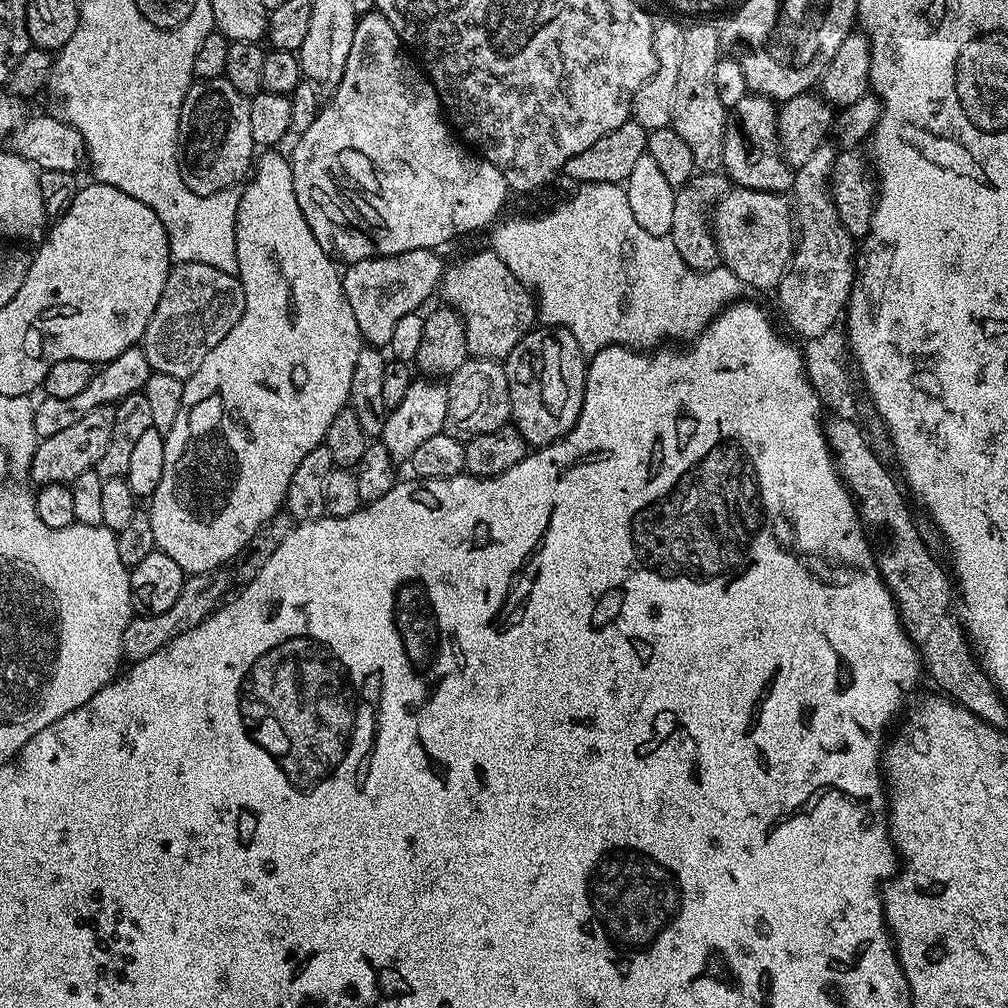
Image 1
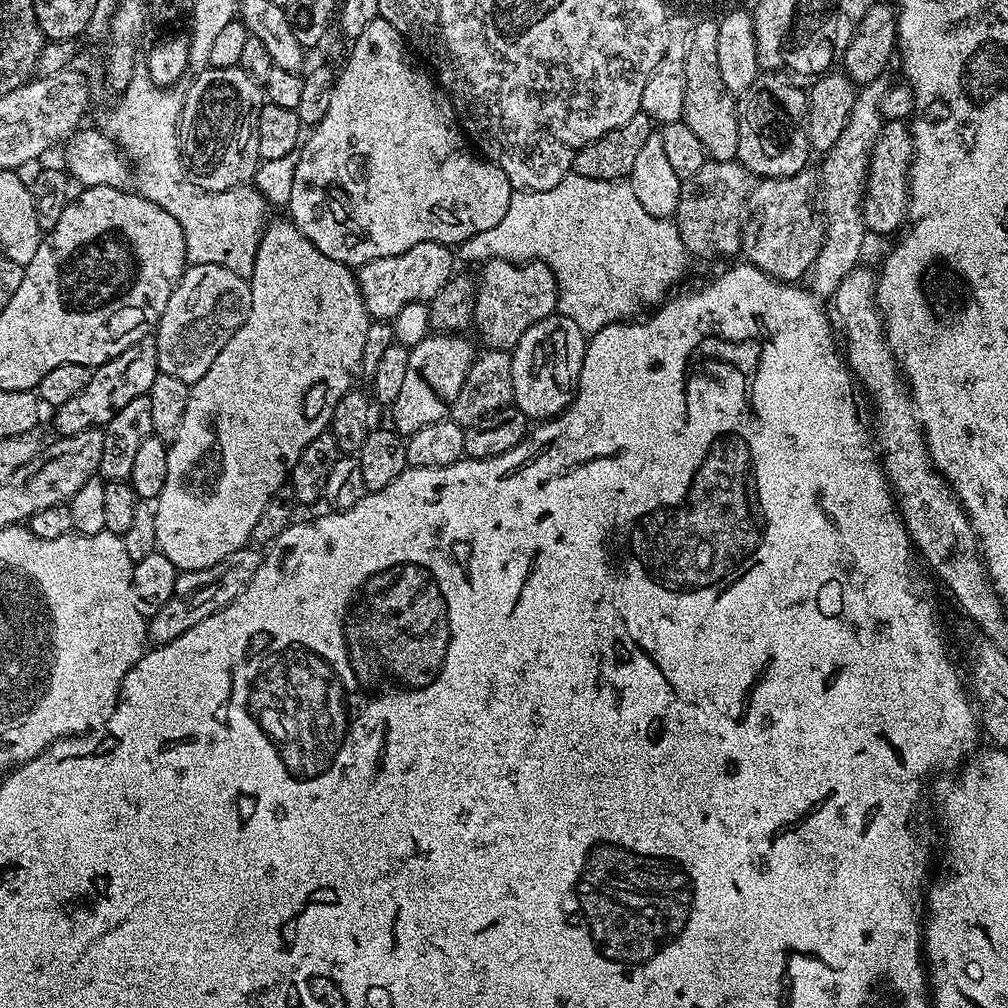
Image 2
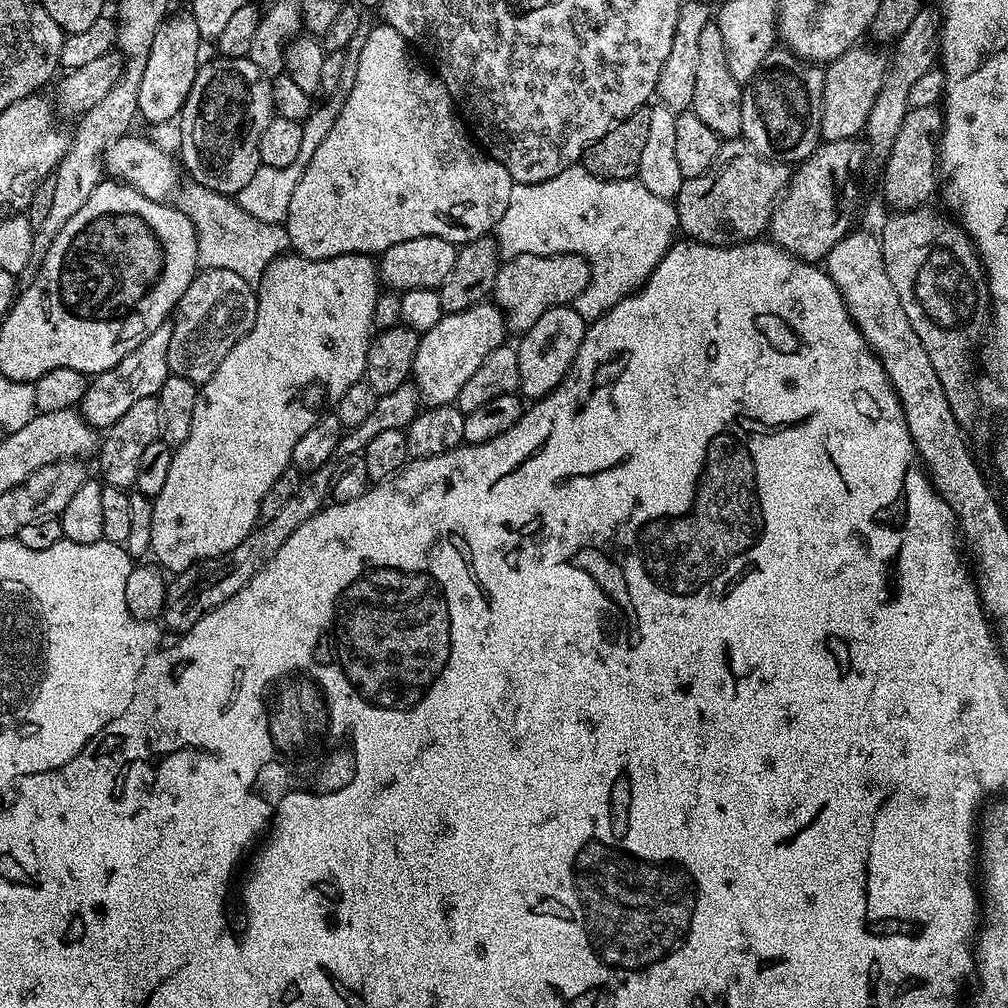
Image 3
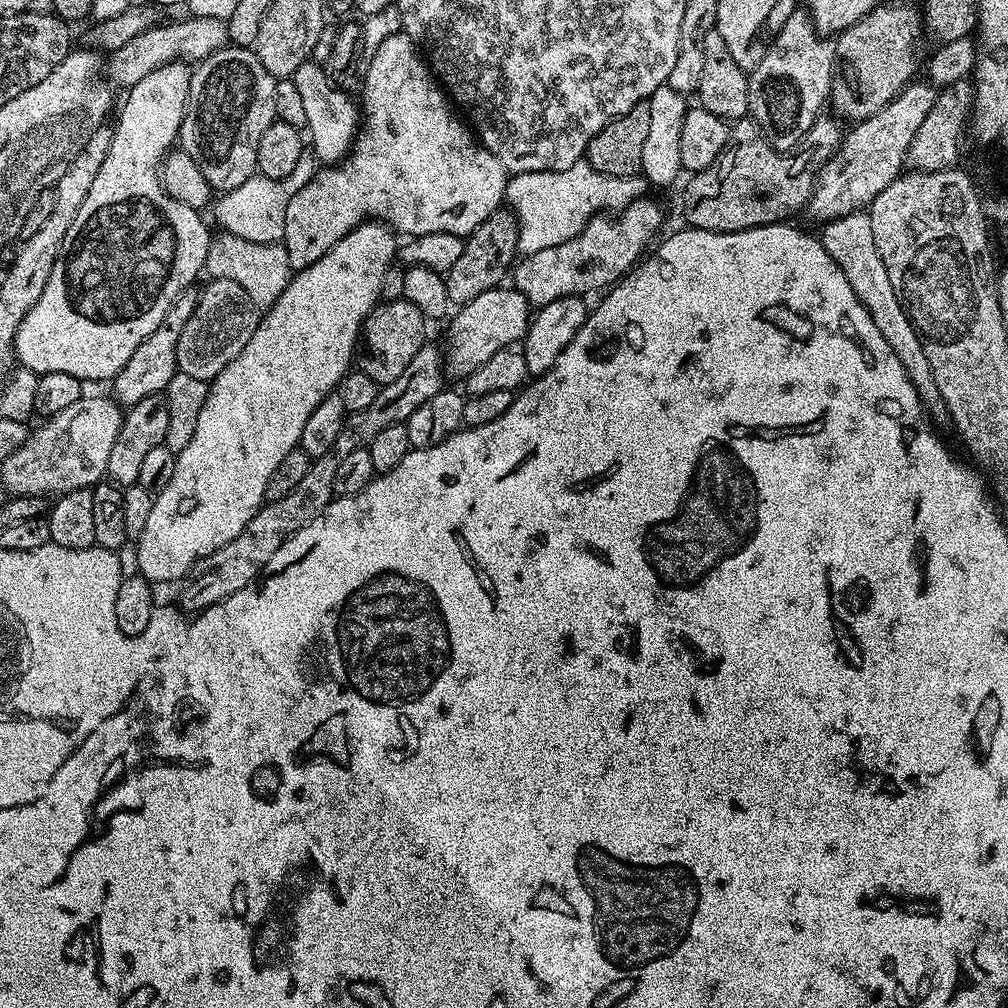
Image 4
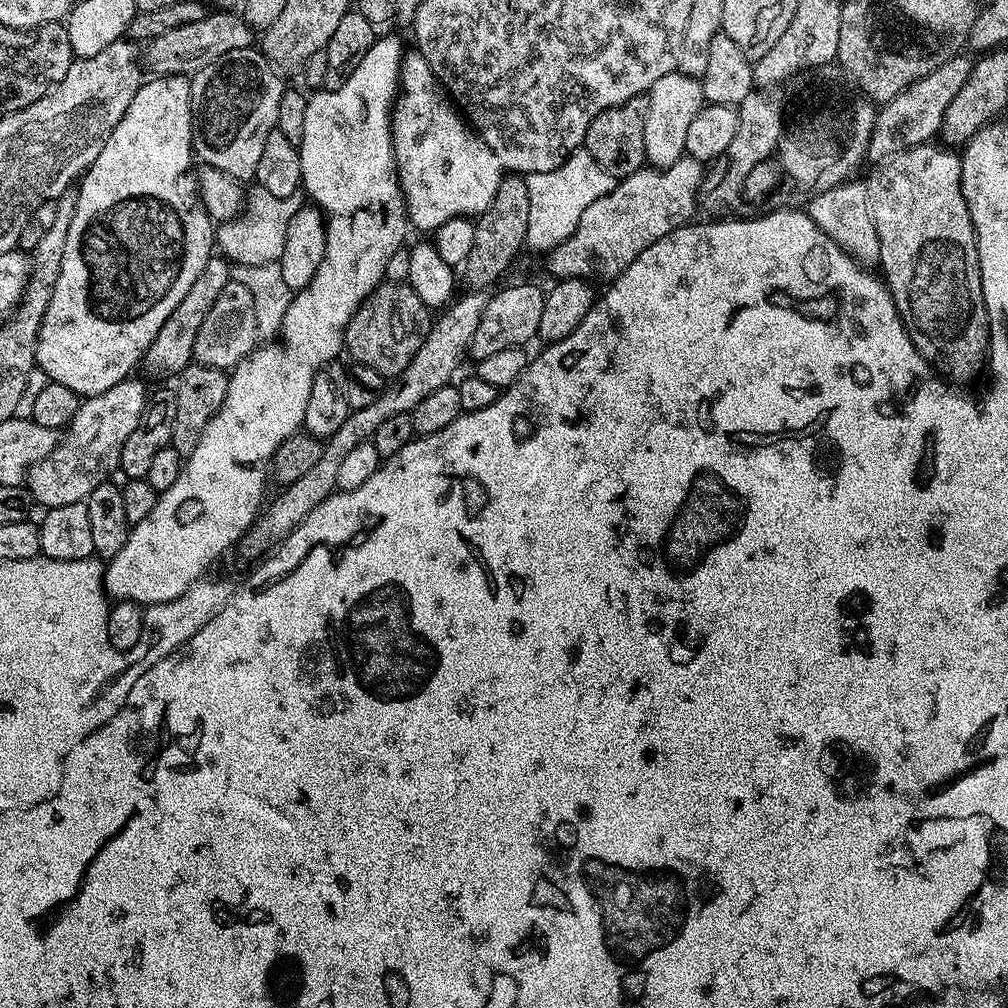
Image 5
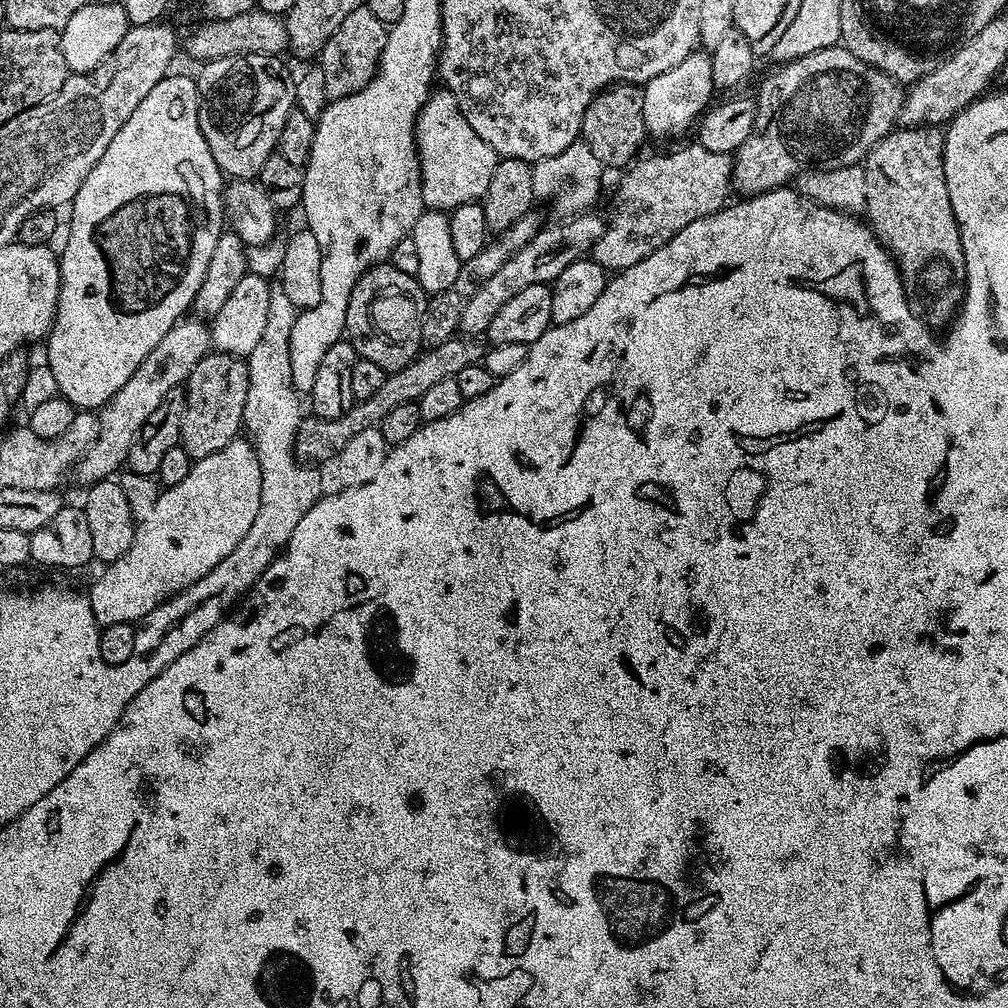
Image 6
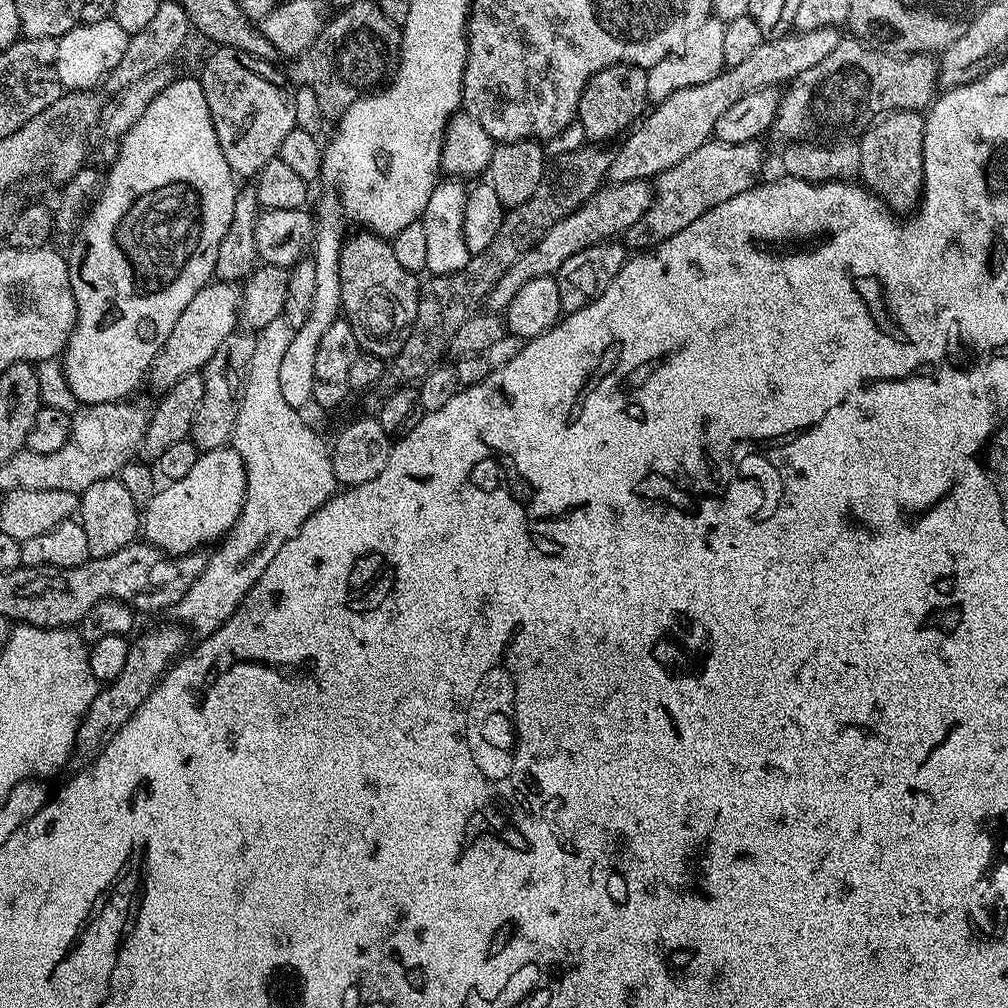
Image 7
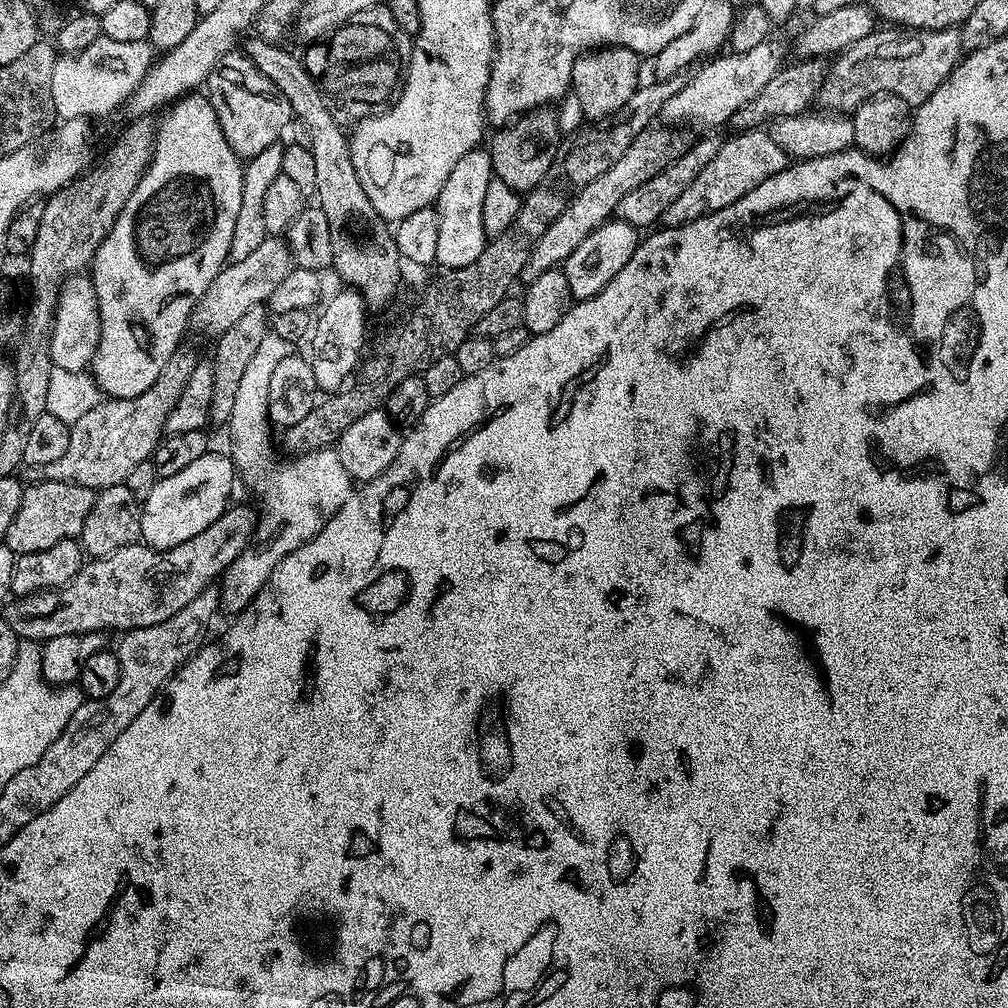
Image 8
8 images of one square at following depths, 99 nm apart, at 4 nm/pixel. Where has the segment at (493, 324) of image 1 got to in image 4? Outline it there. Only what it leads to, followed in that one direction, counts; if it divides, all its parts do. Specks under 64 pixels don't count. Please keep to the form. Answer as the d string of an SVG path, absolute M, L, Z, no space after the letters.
M641 198L633 204L628 204L620 209L617 216L597 214L574 238L558 246L546 246L546 250L538 250L534 254L517 259L510 276L511 283L528 299L533 309L546 306L550 302L558 302L558 298L587 297L588 292L594 291L595 288L611 288L617 280L632 271L637 261L645 255L649 245L657 239L660 208L648 199Z

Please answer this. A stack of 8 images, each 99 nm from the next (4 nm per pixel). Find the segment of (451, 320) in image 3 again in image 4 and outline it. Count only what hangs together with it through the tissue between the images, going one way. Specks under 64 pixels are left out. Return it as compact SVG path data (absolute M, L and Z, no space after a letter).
M497 286L478 294L470 302L459 305L451 317L452 325L448 328L448 352L443 353L446 372L449 377L469 376L482 362L486 362L498 350L519 345L528 333L530 323L530 305L528 299L514 286Z

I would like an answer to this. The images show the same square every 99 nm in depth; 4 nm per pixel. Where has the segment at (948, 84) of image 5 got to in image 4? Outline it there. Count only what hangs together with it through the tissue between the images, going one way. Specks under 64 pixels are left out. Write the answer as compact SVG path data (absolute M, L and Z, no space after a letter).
M911 82L878 114L855 121L849 127L852 129L843 133L840 149L820 169L806 212L819 222L827 222L871 206L874 198L905 171L910 142L914 142L918 126L926 122L936 94L937 89L928 82Z

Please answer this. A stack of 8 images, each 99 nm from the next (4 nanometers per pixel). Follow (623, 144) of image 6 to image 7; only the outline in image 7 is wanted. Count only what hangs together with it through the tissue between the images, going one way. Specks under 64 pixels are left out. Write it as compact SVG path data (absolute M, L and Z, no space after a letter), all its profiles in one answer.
M615 64L598 70L598 74L589 78L586 90L582 90L582 98L576 111L576 120L589 141L615 141L623 137L645 115L650 104L646 90L647 77L647 71L643 68L633 64Z

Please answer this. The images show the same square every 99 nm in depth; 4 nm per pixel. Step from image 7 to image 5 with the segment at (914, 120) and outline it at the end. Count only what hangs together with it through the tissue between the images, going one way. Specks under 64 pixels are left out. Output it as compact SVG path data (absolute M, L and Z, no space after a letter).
M936 142L919 144L913 148L907 148L905 152L898 152L887 157L883 162L877 163L880 165L873 170L872 177L867 177L866 183L868 197L870 198L870 210L874 214L874 230L878 230L878 242L880 243L878 268L882 273L884 283L892 291L898 314L904 320L904 326L908 329L914 346L922 354L922 358L928 361L941 377L952 382L960 382L956 380L972 380L979 374L980 368L982 372L982 365L985 363L988 354L988 307L984 304L982 292L982 278L980 277L974 222L970 218L966 198L962 195L960 156L957 153L952 153L955 151L951 147L937 144Z

